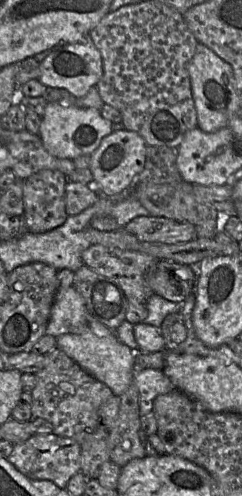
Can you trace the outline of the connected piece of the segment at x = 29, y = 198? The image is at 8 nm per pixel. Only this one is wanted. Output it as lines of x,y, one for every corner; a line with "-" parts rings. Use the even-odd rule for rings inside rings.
43,169
23,181
23,221
27,232
43,233
61,226
67,219
66,184
68,177
58,170

